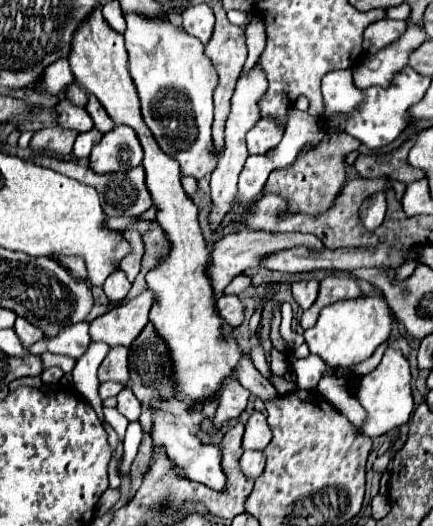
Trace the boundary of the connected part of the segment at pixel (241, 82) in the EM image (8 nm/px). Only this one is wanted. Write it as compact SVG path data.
M255 62L255 66L241 74L241 78L237 80L233 98L231 98L231 112L227 116L227 124L225 124L225 148L223 154L219 158L217 168L211 174L211 198L213 198L213 206L211 206L211 216L209 222L215 228L225 214L231 210L231 202L235 198L237 192L237 176L239 170L243 168L245 160L247 160L247 148L245 148L245 134L259 122L259 100L263 98L263 92L267 90L267 76L263 76L263 68L259 68L259 62Z

